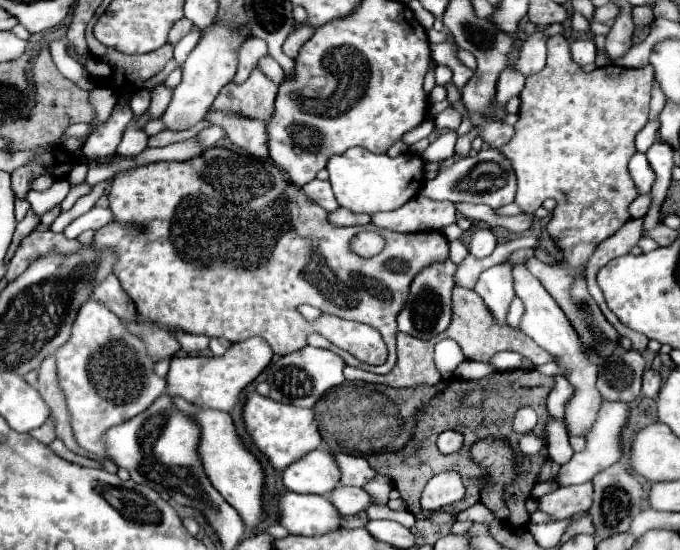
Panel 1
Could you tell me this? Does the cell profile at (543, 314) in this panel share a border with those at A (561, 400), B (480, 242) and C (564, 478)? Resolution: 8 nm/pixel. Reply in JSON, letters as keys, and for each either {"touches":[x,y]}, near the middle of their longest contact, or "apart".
{"A":{"touches":[570,398]},"B":"apart","C":{"touches":[594,419]}}

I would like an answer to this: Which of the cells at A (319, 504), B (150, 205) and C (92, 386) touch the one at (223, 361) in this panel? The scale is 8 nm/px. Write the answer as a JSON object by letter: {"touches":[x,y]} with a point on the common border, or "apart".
{"A":"apart","B":{"touches":[261,338]},"C":{"touches":[166,384]}}

